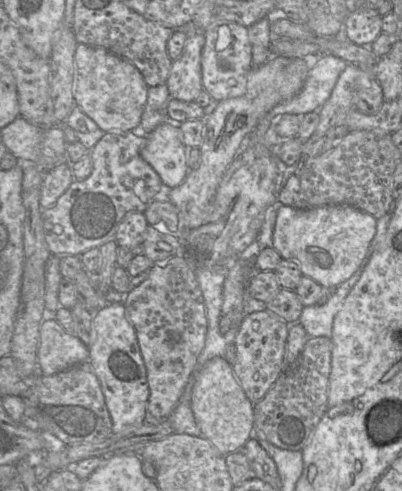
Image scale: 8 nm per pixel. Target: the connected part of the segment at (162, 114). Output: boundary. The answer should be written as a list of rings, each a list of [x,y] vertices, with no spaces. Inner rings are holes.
[[[165,84],[148,86],[147,100],[141,116],[140,125],[137,128],[143,135],[148,135],[157,126],[168,122],[168,102],[171,96]]]

